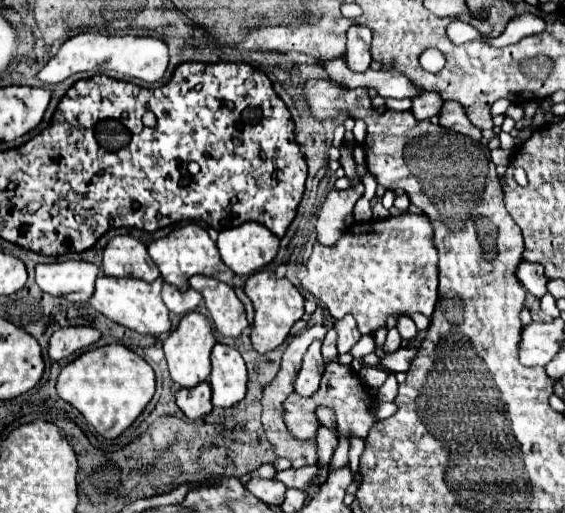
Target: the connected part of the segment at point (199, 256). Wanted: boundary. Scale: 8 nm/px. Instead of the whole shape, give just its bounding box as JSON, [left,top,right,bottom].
[147,223,243,295]

